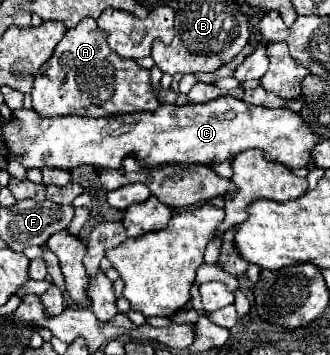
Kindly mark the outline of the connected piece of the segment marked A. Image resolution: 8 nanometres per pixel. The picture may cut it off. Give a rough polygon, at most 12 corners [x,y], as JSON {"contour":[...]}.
{"contour":[[80,20],[40,66],[42,116],[154,112],[150,70]]}

